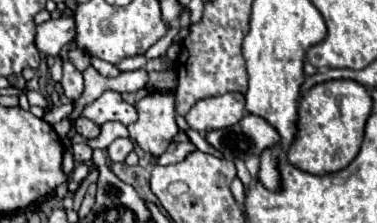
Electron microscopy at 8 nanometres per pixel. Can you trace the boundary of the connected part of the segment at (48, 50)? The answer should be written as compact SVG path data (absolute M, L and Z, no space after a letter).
M58 17L38 25L36 47L44 55L58 55L64 45L68 45L76 35L74 17Z

